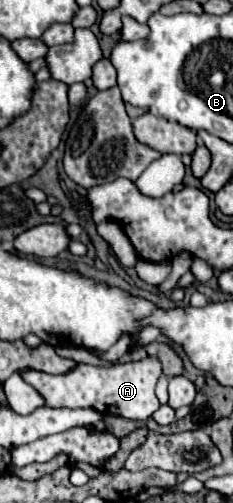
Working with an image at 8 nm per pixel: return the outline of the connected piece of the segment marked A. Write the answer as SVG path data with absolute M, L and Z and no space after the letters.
M153 357L121 363L111 367L93 367L93 365L77 365L73 371L65 375L47 375L41 371L23 371L23 379L39 391L49 407L95 407L95 411L103 415L119 415L125 419L149 419L159 409L159 399L155 395L155 383L161 377L159 361Z

